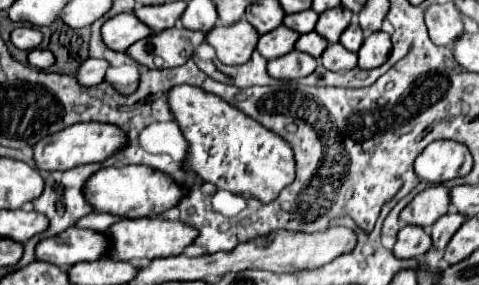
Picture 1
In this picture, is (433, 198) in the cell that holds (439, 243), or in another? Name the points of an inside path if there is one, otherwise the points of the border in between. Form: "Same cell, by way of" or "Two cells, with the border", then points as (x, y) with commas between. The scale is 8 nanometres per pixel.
Two cells, with the border (429, 229), (441, 217), (443, 217), (443, 215), (446, 215), (448, 212), (452, 210)

